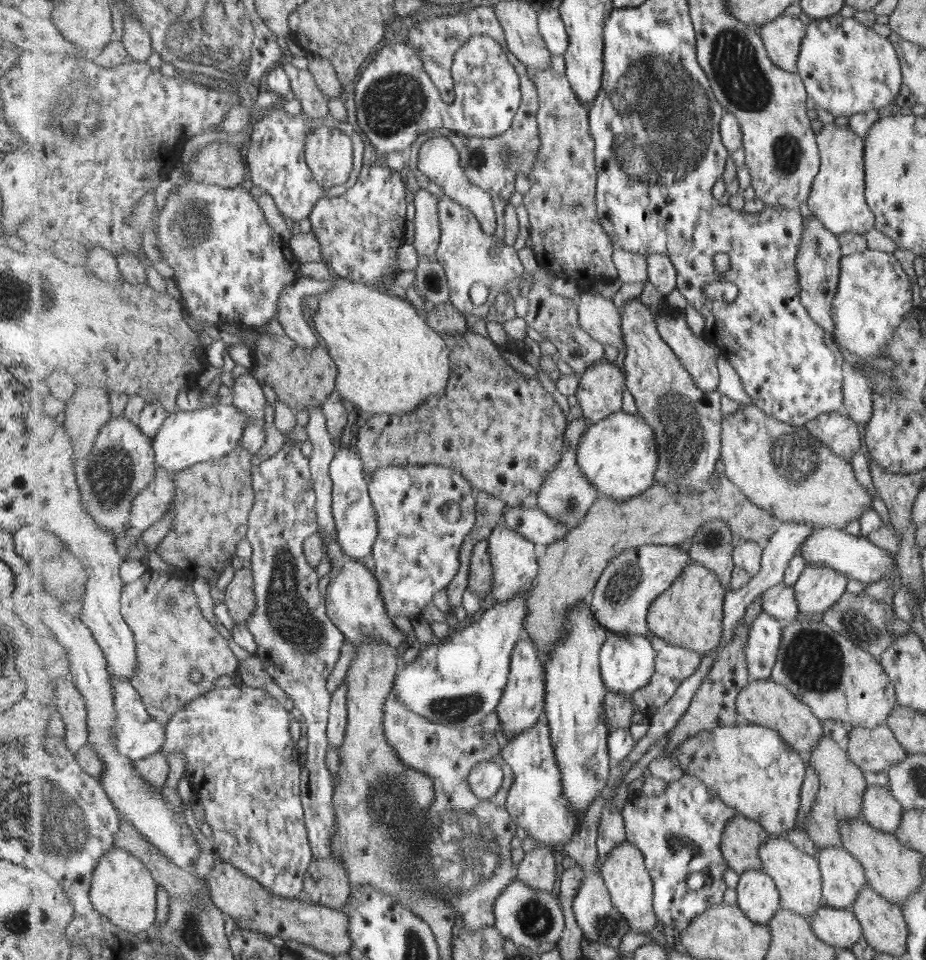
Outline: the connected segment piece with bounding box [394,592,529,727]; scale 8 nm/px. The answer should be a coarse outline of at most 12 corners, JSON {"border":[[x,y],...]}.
{"border":[[529,592],[421,647],[394,683],[434,723],[498,710]]}

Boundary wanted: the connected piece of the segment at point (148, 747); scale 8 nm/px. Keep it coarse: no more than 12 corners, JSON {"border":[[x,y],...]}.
{"border":[[112,676],[118,750],[134,762],[162,752],[165,724],[132,682]]}

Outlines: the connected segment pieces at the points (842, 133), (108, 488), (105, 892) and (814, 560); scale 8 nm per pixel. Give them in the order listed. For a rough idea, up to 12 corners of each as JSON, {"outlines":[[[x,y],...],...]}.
{"outlines":[[[829,123],[808,210],[837,235],[875,228],[866,143]],[[124,416],[76,462],[83,504],[115,540],[154,481],[152,438]],[[115,846],[90,900],[113,926],[148,931],[157,886],[146,863]],[[815,529],[799,553],[864,584],[896,565],[868,536]]]}

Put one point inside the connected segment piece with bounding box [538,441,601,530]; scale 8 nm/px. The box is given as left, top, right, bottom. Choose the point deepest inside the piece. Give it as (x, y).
(568, 494)

